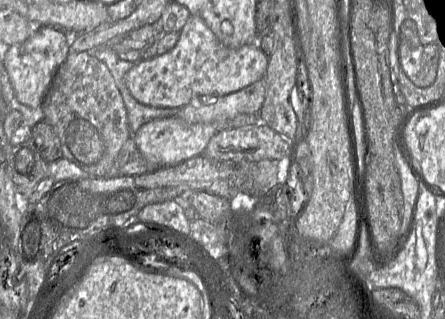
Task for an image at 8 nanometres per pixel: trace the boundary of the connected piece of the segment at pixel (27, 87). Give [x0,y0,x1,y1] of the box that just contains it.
[2,26,79,108]

